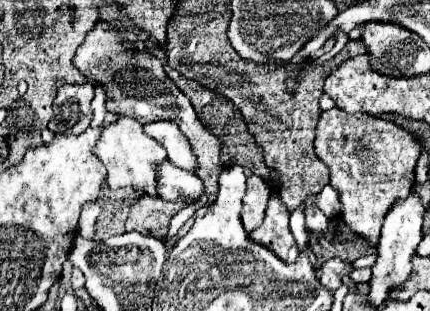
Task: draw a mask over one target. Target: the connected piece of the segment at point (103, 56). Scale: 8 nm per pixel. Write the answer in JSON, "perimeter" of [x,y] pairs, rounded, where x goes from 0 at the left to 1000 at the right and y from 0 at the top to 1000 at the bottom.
{"perimeter":[[[226,74],[221,93],[202,113],[198,138],[179,158],[170,183],[170,209],[184,235],[216,273],[235,273],[249,305],[249,357],[267,370],[300,370],[323,395],[347,395],[365,383],[407,389],[421,408],[421,428],[440,447],[444,479],[458,505],[453,563],[472,582],[481,621],[481,659],[500,646],[505,627],[505,569],[519,550],[514,498],[514,447],[486,428],[472,395],[458,383],[444,325],[416,293],[416,280],[384,241],[374,196],[342,170],[337,138],[300,106],[300,100],[267,100],[253,93],[249,74]]]}

